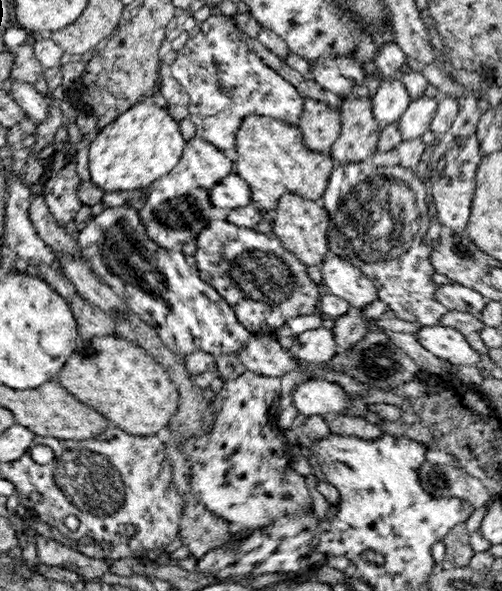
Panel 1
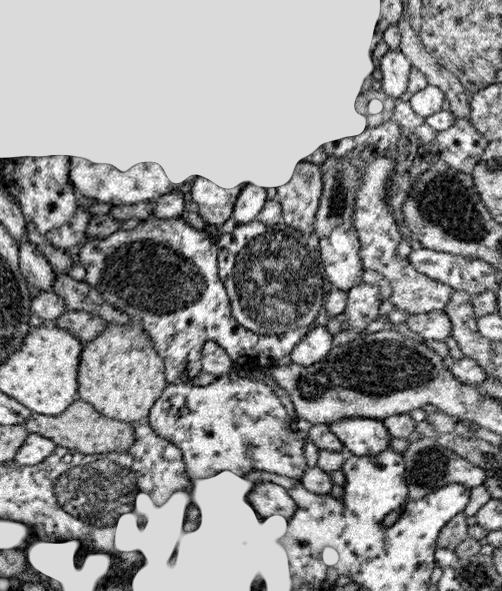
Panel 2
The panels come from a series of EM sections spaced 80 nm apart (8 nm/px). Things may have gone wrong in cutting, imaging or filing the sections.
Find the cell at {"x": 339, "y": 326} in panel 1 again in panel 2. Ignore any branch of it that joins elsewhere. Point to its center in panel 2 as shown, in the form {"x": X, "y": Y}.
{"x": 362, "y": 307}

